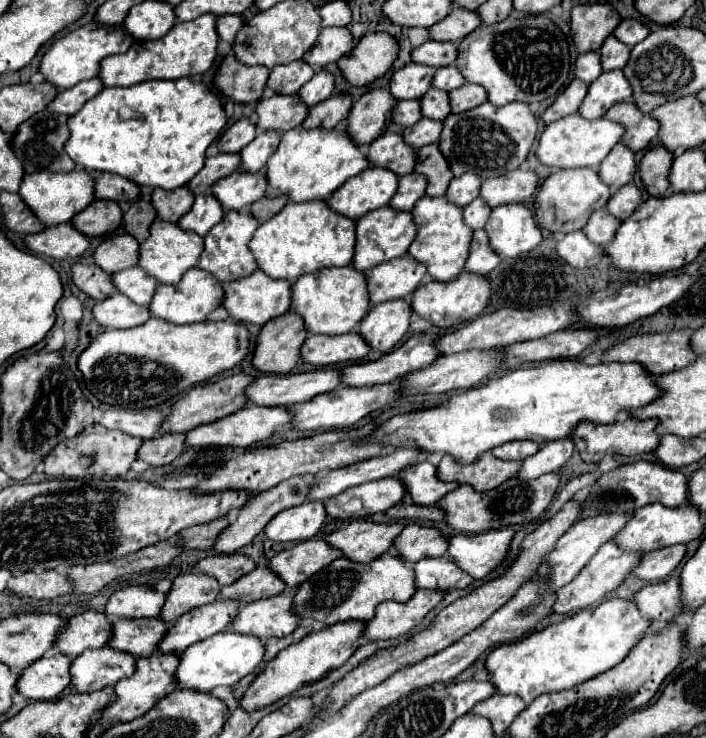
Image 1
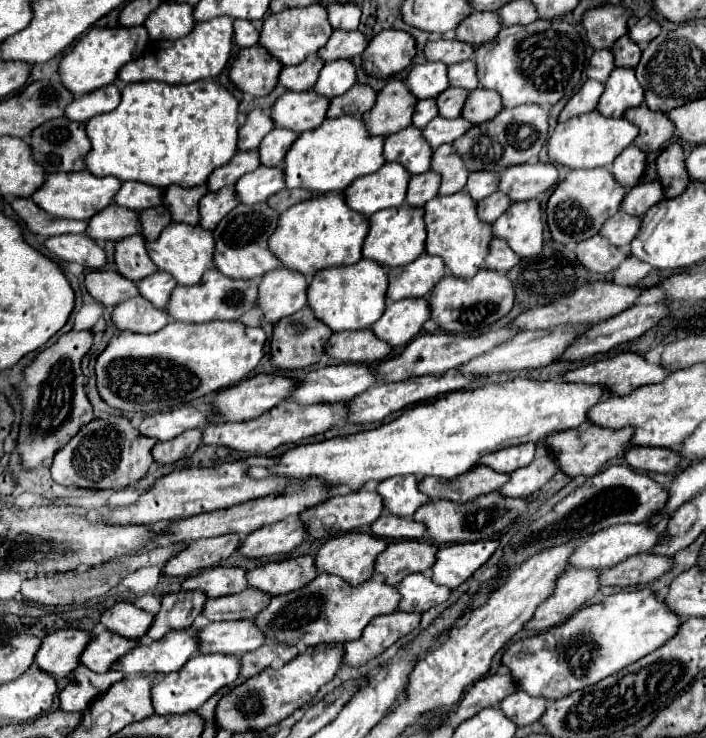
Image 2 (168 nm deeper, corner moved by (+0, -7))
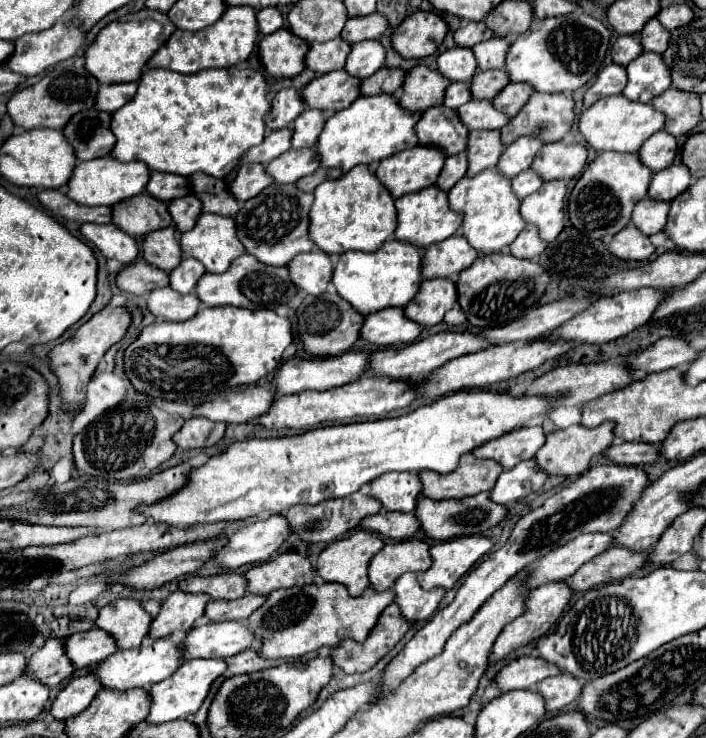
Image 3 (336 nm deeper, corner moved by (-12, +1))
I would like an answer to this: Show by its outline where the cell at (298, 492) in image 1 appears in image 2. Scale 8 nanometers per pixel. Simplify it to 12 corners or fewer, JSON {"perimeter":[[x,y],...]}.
{"perimeter":[[236,533],[194,541],[164,573],[188,577],[226,561],[240,547]]}

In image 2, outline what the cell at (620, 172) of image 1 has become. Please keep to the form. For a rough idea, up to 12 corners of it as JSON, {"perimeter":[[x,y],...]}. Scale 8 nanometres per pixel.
{"perimeter":[[630,145],[610,171],[622,187],[632,189],[644,173],[646,155]]}

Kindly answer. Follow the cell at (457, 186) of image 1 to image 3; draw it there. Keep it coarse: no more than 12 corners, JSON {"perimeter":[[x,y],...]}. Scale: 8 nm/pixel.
{"perimeter":[[520,137],[498,161],[500,173],[516,177],[532,165],[544,143]]}

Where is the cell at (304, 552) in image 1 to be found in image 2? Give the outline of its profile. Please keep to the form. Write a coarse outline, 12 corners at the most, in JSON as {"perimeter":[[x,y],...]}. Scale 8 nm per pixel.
{"perimeter":[[314,557],[264,563],[248,585],[268,595],[304,587],[318,569]]}

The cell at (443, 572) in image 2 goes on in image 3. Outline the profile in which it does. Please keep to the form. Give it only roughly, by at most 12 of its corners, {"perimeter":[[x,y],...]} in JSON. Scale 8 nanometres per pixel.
{"perimeter":[[458,537],[430,549],[420,585],[452,589],[488,551],[488,537]]}

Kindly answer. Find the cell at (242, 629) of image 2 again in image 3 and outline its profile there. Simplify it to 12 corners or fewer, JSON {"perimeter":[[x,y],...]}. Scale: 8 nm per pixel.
{"perimeter":[[204,623],[184,637],[184,661],[226,659],[254,637],[242,623]]}

